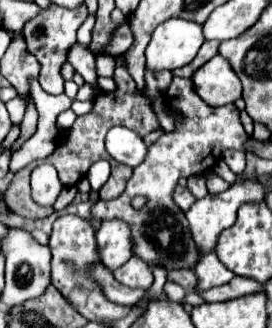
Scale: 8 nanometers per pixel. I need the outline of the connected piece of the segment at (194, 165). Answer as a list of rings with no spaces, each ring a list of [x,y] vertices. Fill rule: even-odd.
[[[174,77],[168,91],[166,91],[168,103],[182,111],[184,123],[176,125],[172,133],[162,135],[158,141],[154,141],[148,147],[144,163],[140,163],[134,169],[134,175],[130,177],[126,191],[114,199],[114,201],[98,201],[92,205],[90,213],[92,217],[100,221],[108,219],[120,219],[128,223],[130,233],[132,233],[132,243],[134,243],[134,255],[146,261],[150,267],[160,265],[164,269],[194,269],[196,263],[200,261],[202,253],[198,245],[192,239],[190,229],[164,229],[164,227],[188,227],[184,211],[174,203],[172,193],[180,177],[190,177],[190,175],[202,175],[212,165],[216,165],[220,151],[224,149],[242,149],[246,151],[246,143],[254,139],[244,131],[244,125],[240,121],[240,111],[236,105],[224,105],[224,107],[210,107],[204,103],[192,85],[192,79],[180,79]],[[136,195],[146,197],[146,205],[142,209],[132,207],[132,199]]]

